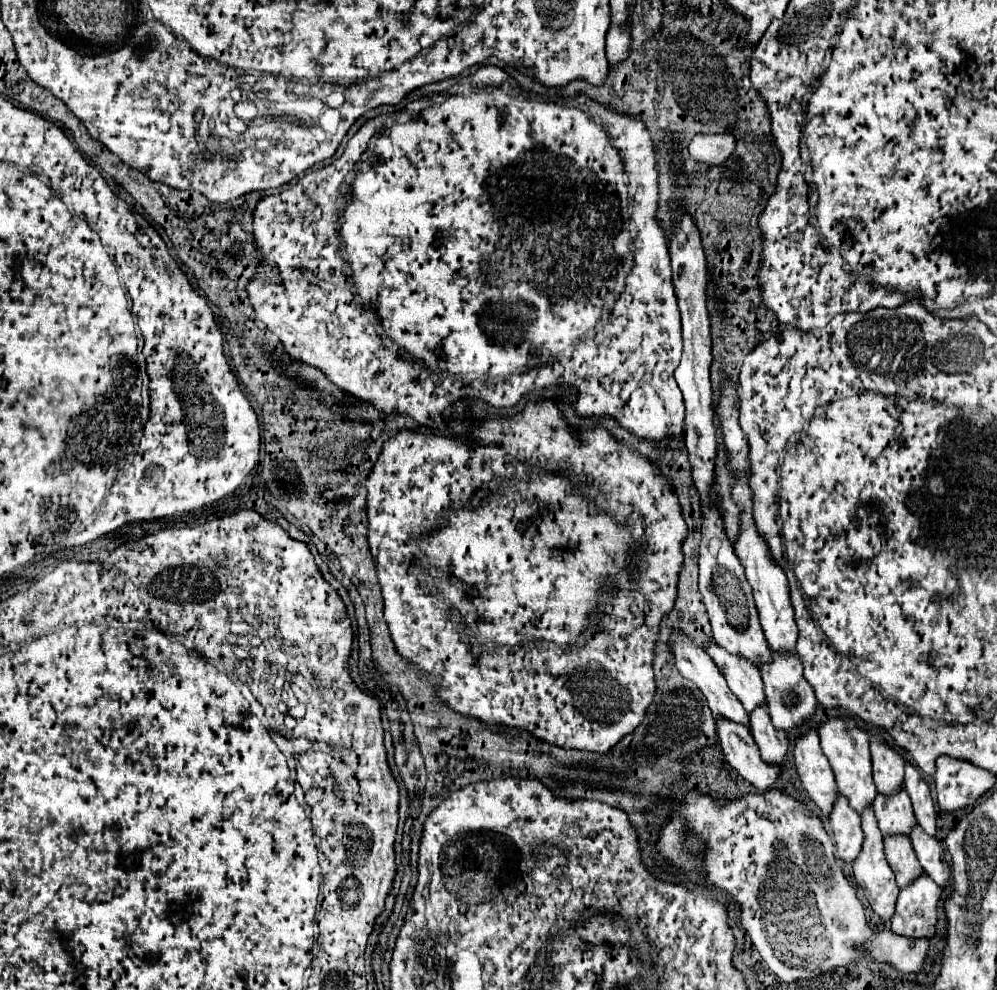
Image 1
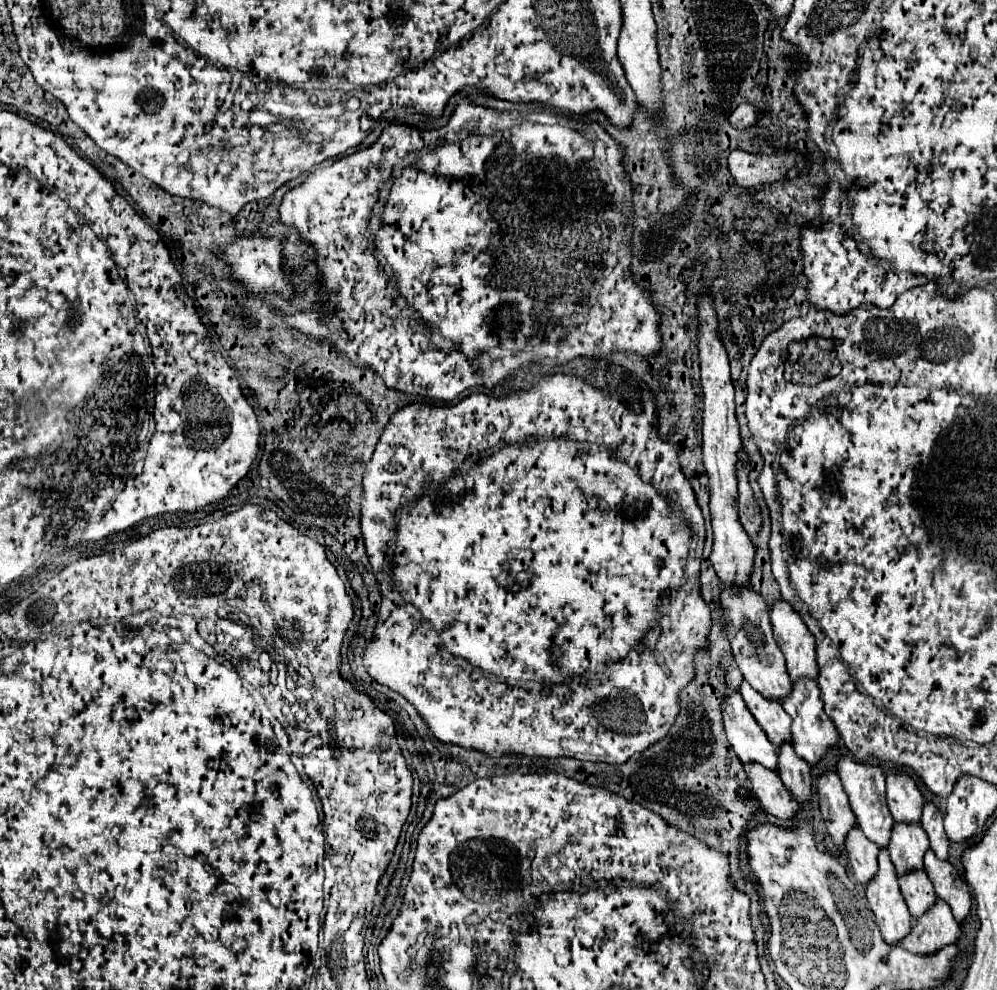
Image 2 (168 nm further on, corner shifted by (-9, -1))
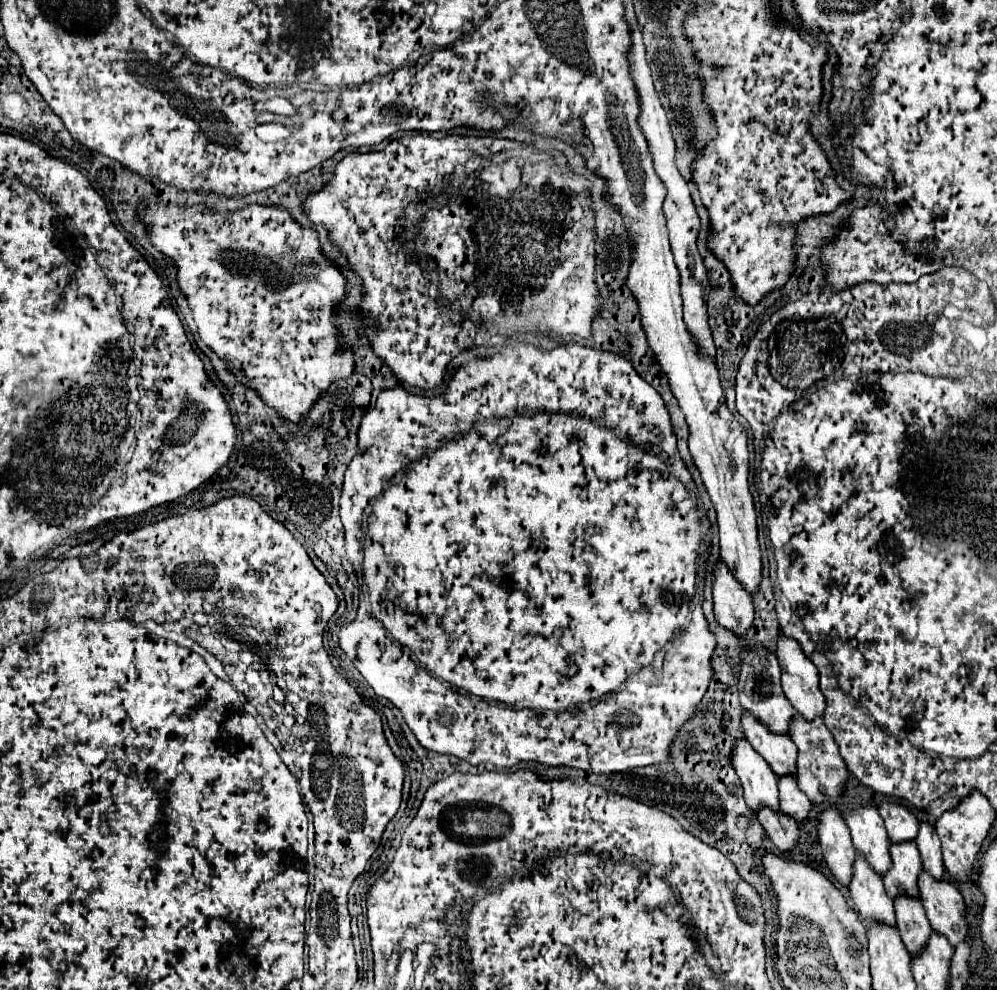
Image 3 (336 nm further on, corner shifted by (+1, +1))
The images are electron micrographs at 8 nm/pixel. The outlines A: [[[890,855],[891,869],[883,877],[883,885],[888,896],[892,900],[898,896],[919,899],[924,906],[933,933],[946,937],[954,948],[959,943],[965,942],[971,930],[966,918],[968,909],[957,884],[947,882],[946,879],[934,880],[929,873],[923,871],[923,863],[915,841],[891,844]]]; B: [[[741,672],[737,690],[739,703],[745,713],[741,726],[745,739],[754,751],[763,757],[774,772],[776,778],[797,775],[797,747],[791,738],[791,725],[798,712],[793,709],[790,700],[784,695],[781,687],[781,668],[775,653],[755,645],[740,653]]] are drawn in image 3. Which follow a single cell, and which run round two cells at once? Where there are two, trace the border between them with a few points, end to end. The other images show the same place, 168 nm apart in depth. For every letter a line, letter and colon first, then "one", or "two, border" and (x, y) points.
A: two, border (922, 870), (917, 879), (919, 898)
B: two, border (745, 712), (749, 712), (771, 732), (790, 736)

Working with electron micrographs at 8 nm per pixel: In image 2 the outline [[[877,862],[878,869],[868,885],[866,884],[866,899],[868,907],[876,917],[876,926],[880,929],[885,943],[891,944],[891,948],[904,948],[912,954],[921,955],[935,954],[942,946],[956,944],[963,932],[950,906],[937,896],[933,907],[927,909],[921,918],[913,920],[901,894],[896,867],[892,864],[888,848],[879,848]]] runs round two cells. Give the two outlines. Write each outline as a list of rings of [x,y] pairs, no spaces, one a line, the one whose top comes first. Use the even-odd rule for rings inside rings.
[[[879,848],[877,862],[878,869],[866,884],[866,899],[885,943],[894,944],[907,938],[913,919],[901,894],[896,867],[892,864],[888,848]]]
[[[937,896],[933,907],[927,909],[921,918],[913,920],[913,925],[911,925],[911,931],[907,938],[903,938],[901,942],[891,944],[891,948],[904,948],[912,954],[935,954],[935,951],[940,950],[942,946],[956,944],[962,933],[960,924],[952,914],[950,906]]]

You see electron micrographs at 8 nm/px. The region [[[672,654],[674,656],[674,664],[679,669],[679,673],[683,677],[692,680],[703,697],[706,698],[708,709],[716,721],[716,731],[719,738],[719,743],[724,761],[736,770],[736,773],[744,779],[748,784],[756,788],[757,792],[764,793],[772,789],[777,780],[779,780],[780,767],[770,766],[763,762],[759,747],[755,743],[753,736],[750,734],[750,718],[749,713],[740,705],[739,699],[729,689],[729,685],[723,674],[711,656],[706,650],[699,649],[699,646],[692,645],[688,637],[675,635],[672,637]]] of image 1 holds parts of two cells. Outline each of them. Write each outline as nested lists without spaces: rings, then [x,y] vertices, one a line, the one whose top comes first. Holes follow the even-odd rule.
[[[675,635],[672,639],[674,664],[678,667],[679,673],[683,677],[692,680],[699,690],[701,690],[703,697],[706,698],[708,709],[710,709],[713,719],[715,721],[736,722],[736,725],[743,725],[744,729],[750,729],[749,713],[743,709],[743,705],[740,705],[739,699],[731,692],[723,674],[721,674],[721,671],[715,665],[715,661],[707,654],[707,651],[699,649],[697,645],[692,645],[688,637]]]
[[[716,721],[716,731],[724,761],[748,784],[764,793],[779,780],[780,767],[763,762],[750,729],[736,722]]]

